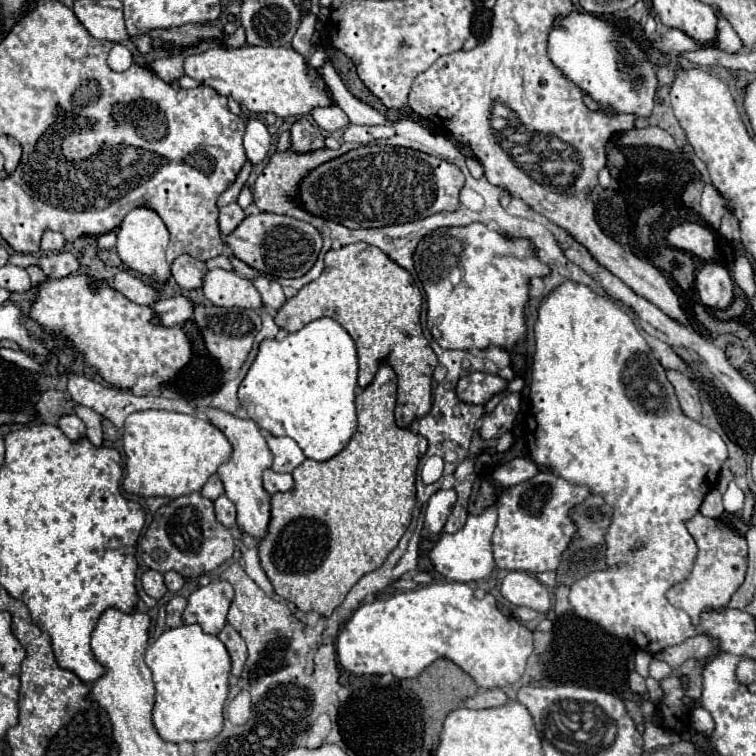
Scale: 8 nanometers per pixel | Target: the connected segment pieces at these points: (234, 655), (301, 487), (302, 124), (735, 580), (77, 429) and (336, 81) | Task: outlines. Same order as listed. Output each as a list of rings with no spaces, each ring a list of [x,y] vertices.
[[[229,624],[219,632],[217,636],[225,648],[229,650],[229,656],[231,656],[231,662],[233,662],[233,670],[231,674],[235,678],[241,678],[241,672],[243,672],[243,666],[245,666],[245,660],[247,660],[247,646],[245,646],[245,640],[239,636],[239,632],[235,632]]]
[[[383,364],[373,382],[357,394],[357,432],[349,444],[331,460],[305,460],[293,470],[295,486],[289,492],[271,496],[271,520],[267,536],[259,542],[259,560],[273,590],[283,600],[293,602],[301,612],[317,612],[329,618],[345,600],[359,578],[377,570],[397,546],[415,508],[415,470],[421,454],[427,452],[427,440],[411,430],[395,426],[395,392],[397,376],[391,366]]]
[[[301,118],[291,126],[291,150],[295,150],[297,154],[307,154],[321,148],[325,148],[325,136],[313,122]]]
[[[695,514],[687,520],[687,530],[693,534],[697,542],[697,558],[693,562],[691,574],[671,586],[667,592],[667,600],[689,614],[691,622],[699,622],[703,610],[721,610],[727,606],[731,594],[743,584],[747,572],[747,542],[743,536],[735,534],[725,522],[717,518],[705,518],[703,514]]]
[[[63,416],[63,418],[59,418],[59,428],[73,442],[85,438],[85,424],[77,416]]]
[[[325,62],[323,68],[321,68],[321,74],[333,94],[333,98],[337,100],[337,106],[349,116],[351,124],[365,124],[365,126],[379,126],[379,124],[387,124],[389,120],[385,118],[385,114],[377,112],[375,108],[363,104],[359,98],[355,98],[347,88],[345,84],[341,82],[339,74],[335,72],[333,64],[331,62]]]

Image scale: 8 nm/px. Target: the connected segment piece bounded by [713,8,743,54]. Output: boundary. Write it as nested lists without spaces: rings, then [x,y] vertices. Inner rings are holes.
[[[715,8],[715,16],[717,16],[717,44],[713,44],[713,48],[719,48],[719,50],[731,52],[731,54],[739,52],[743,48],[741,38],[733,30],[733,26],[727,22],[727,18],[721,16],[719,8]]]

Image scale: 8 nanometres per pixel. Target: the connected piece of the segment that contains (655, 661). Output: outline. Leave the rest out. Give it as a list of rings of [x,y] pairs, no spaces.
[[[651,656],[649,670],[651,670],[651,676],[653,676],[655,680],[661,680],[661,678],[665,678],[665,676],[669,676],[669,674],[671,674],[671,666],[669,666],[667,662],[663,662],[663,660],[659,660],[659,658],[655,658],[655,656]]]

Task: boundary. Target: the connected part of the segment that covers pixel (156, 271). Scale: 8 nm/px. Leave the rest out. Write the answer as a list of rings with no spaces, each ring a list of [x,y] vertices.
[[[137,206],[131,212],[127,212],[117,232],[117,254],[121,262],[133,272],[145,274],[151,280],[155,278],[159,282],[165,282],[169,278],[169,264],[165,260],[167,244],[169,244],[169,230],[165,222],[159,218],[159,214],[155,214],[155,210],[145,206]]]

